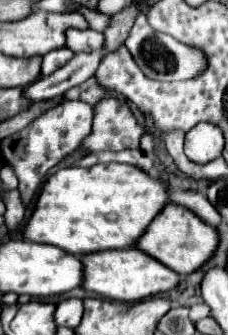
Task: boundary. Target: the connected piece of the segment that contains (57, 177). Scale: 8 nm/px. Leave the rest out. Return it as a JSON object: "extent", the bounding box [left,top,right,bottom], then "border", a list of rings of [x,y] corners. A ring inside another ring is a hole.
{"extent":[23,164,169,256],"border":[[[97,164],[91,168],[61,168],[55,174],[51,174],[41,194],[35,202],[35,208],[31,212],[31,218],[27,220],[23,228],[23,238],[43,244],[59,246],[61,250],[81,256],[89,252],[99,250],[119,250],[119,248],[131,248],[137,238],[145,232],[149,222],[161,212],[161,208],[169,202],[167,198],[167,186],[161,180],[149,178],[141,168],[129,166],[129,164]]]}

